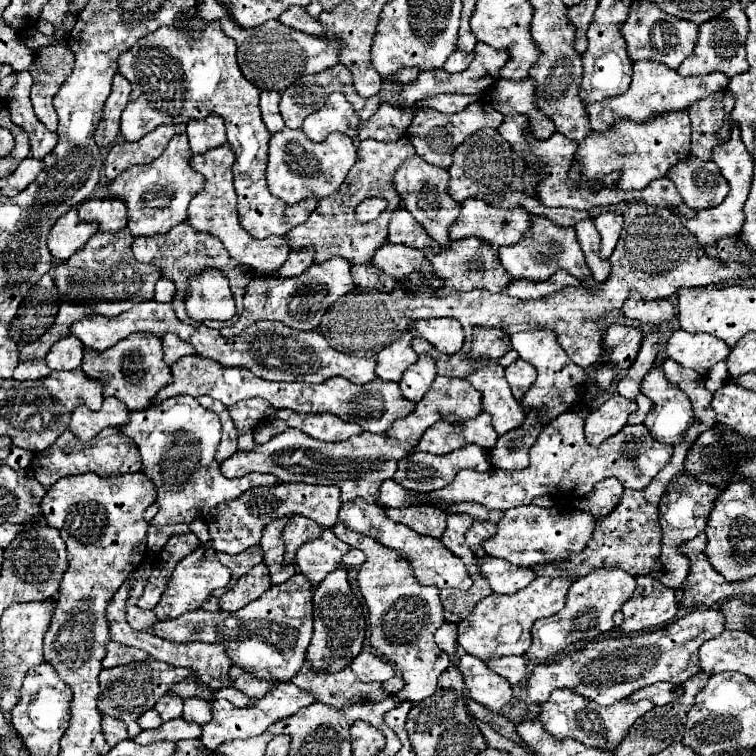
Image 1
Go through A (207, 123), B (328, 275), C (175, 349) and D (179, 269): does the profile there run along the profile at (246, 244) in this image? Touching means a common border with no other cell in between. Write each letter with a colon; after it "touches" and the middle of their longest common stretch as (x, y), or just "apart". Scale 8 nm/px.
A: touches (210, 149)
B: touches (265, 274)
C: apart
D: touches (223, 246)

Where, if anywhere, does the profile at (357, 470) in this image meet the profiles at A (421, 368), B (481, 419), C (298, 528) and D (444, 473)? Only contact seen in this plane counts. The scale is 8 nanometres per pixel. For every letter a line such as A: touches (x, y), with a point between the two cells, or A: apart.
A: touches (427, 389)
B: touches (443, 420)
C: apart
D: touches (398, 462)

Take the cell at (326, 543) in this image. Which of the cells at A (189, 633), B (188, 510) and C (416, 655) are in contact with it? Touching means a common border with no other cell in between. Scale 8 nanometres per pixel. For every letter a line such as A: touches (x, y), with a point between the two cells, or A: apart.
A: touches (306, 578)
B: apart
C: touches (340, 538)

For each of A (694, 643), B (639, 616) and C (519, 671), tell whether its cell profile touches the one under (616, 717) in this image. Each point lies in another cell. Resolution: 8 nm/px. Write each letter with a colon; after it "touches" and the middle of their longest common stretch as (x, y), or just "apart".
A: touches (580, 695)
B: apart
C: apart

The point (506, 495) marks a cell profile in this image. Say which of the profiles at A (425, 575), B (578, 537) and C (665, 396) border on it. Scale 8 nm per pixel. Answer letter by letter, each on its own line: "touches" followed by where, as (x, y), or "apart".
A: touches (380, 505)
B: touches (517, 506)
C: touches (655, 439)

